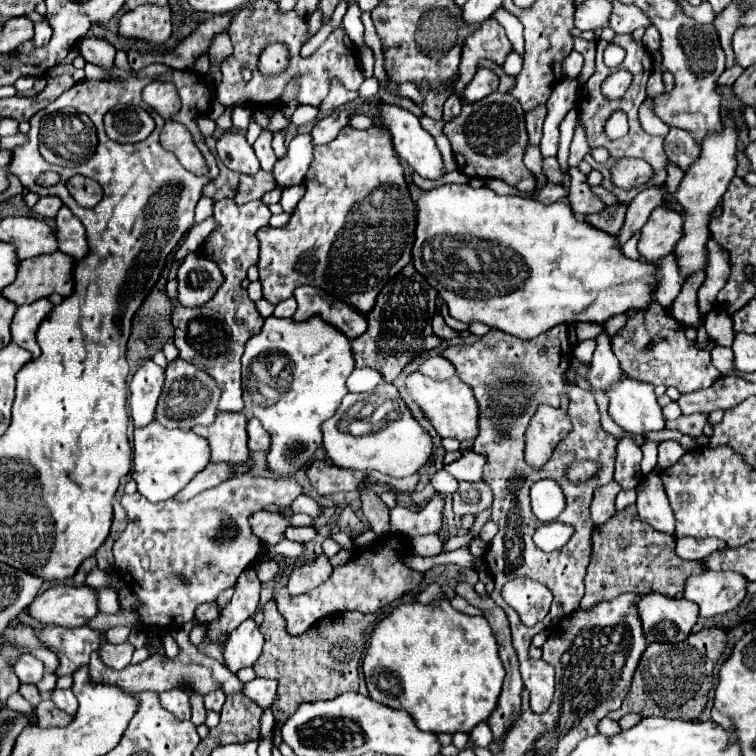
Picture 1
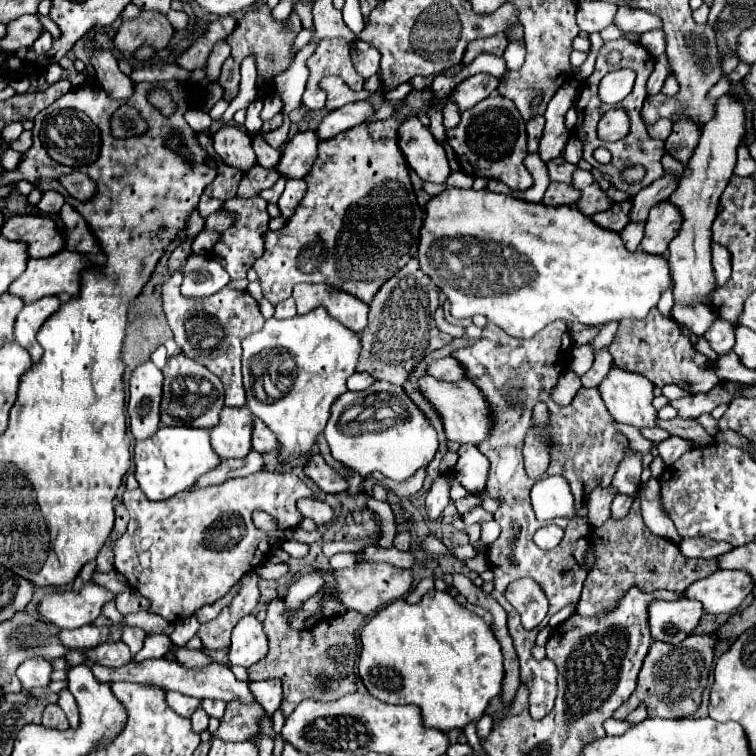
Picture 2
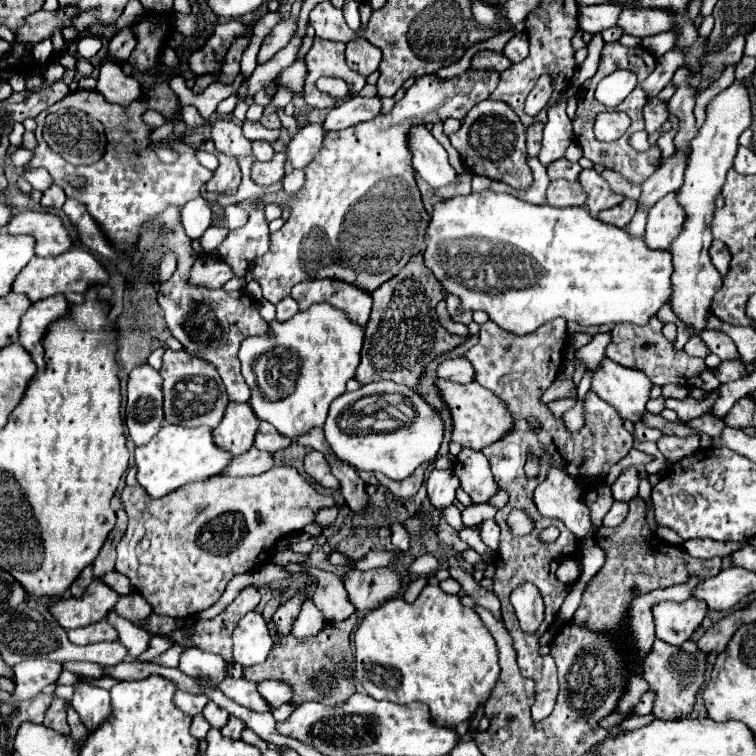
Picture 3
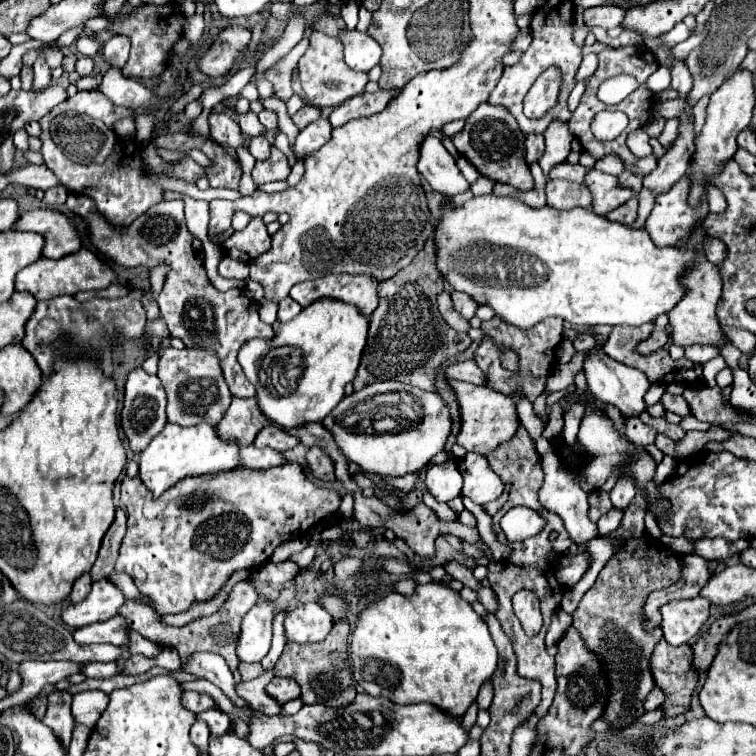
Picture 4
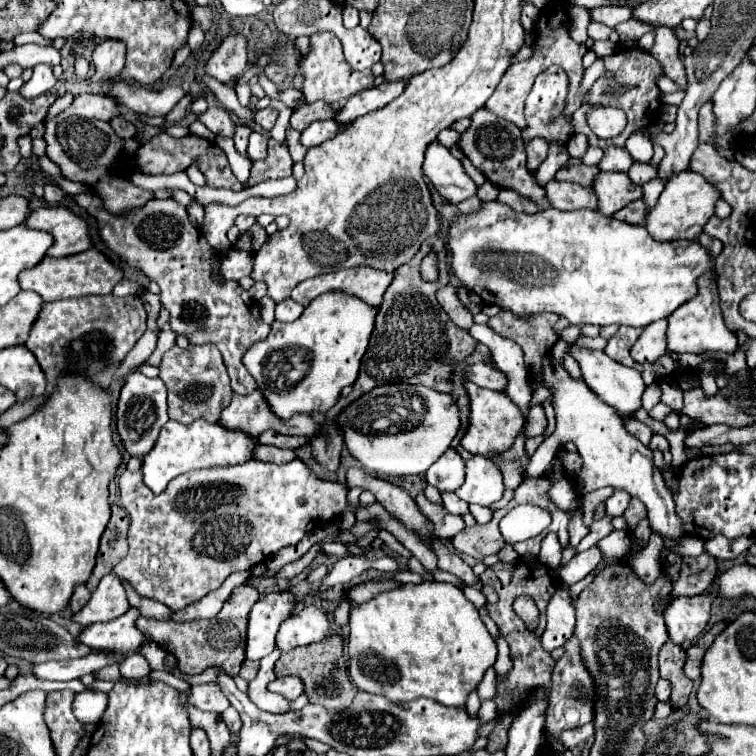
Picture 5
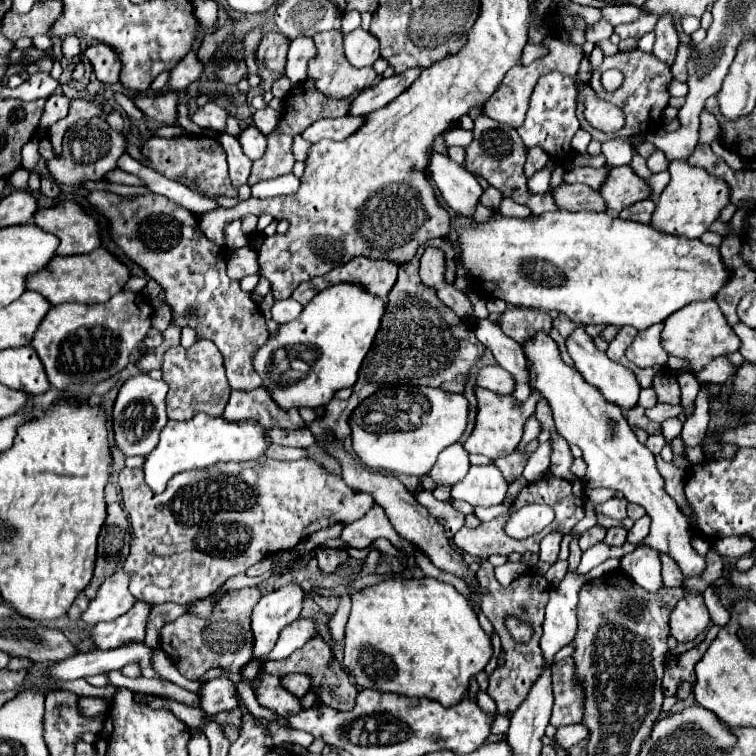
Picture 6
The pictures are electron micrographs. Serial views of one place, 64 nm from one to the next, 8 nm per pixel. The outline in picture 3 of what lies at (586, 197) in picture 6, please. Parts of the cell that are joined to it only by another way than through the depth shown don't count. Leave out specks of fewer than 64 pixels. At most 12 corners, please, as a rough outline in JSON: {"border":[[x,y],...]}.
{"border":[[556,180],[548,186],[546,202],[556,208],[584,206],[580,182]]}

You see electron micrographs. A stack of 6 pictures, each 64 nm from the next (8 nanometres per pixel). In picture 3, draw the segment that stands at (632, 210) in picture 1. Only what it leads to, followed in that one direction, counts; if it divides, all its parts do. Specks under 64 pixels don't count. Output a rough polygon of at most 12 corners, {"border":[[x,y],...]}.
{"border":[[676,150],[644,180],[638,206],[648,210],[684,182],[688,152]]}

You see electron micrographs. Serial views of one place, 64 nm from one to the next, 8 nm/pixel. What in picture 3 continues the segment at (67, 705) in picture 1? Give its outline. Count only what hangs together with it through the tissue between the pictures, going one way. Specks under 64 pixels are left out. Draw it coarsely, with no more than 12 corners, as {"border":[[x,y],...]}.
{"border":[[68,706],[68,724],[72,740],[80,748],[88,738],[86,726]]}

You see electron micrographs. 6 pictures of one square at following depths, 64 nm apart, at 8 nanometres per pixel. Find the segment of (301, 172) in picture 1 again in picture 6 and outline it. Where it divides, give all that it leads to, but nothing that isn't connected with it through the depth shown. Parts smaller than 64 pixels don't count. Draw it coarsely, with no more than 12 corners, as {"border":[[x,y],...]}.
{"border":[[364,116],[324,118],[302,136],[312,144],[346,140],[366,122]]}

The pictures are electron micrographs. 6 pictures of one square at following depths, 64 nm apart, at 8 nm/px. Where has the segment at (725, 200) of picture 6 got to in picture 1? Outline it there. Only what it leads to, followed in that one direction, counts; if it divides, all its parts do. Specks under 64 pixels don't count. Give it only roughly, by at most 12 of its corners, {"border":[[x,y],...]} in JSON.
{"border":[[654,208],[640,230],[640,256],[654,262],[672,254],[682,216]]}

